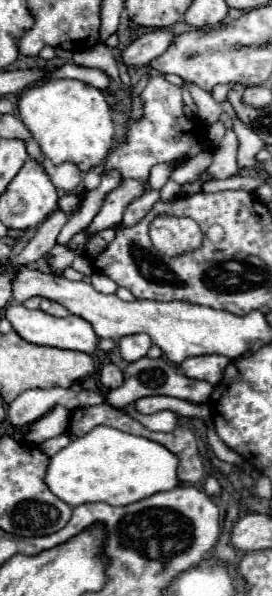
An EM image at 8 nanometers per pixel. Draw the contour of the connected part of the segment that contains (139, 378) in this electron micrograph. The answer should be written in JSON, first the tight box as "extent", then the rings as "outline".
{"extent":[106,358,214,408],"outline":[[[140,358],[140,360],[132,362],[132,364],[124,370],[124,384],[122,384],[120,388],[116,388],[116,390],[110,390],[108,396],[106,396],[106,402],[108,402],[110,406],[114,406],[114,408],[124,408],[124,406],[134,404],[138,398],[144,398],[144,396],[158,396],[158,394],[182,398],[182,400],[188,400],[188,402],[208,402],[212,390],[214,390],[214,386],[212,386],[210,382],[200,382],[200,380],[188,378],[188,376],[180,374],[174,364],[164,362],[162,358],[158,358],[158,360]]]}

